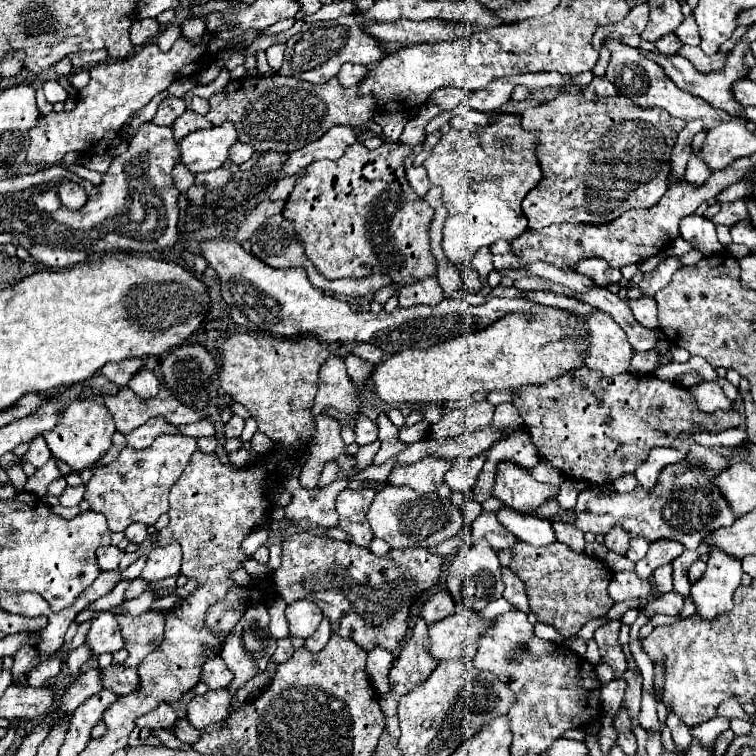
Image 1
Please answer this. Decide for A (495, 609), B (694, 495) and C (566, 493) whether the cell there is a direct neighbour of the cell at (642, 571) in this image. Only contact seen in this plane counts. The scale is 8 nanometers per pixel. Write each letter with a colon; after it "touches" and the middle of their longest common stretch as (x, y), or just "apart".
A: apart
B: touches (670, 539)
C: apart

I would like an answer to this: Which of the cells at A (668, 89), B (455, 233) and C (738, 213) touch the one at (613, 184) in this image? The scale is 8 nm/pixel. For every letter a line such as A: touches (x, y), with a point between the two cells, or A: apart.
A: touches (638, 104)
B: touches (538, 163)
C: apart

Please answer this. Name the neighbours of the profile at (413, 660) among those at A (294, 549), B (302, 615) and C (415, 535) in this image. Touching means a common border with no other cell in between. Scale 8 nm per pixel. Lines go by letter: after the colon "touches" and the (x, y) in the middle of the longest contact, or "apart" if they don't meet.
A: touches (408, 634)
B: apart
C: apart

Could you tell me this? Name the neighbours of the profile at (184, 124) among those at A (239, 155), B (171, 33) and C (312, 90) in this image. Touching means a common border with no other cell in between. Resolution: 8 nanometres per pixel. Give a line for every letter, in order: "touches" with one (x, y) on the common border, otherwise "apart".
A: apart
B: apart
C: touches (208, 120)

